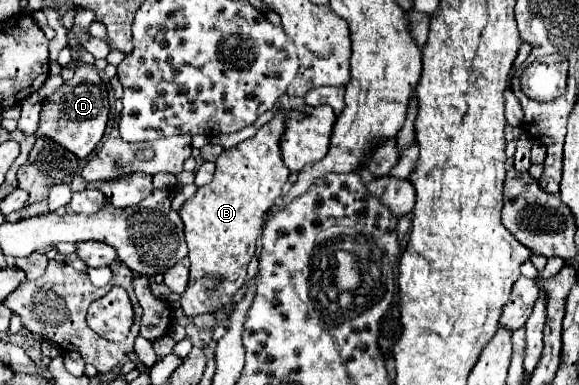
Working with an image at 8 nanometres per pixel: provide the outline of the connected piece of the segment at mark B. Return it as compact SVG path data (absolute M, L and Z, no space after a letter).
M279 111L271 123L267 123L255 137L227 149L217 157L217 171L209 185L185 201L181 207L181 219L185 223L185 241L189 247L191 275L181 305L185 315L195 317L203 313L215 313L227 303L233 303L233 295L243 287L247 277L247 265L255 257L257 237L265 223L265 211L281 197L283 185L289 177L279 151L279 139L283 131L283 113Z

